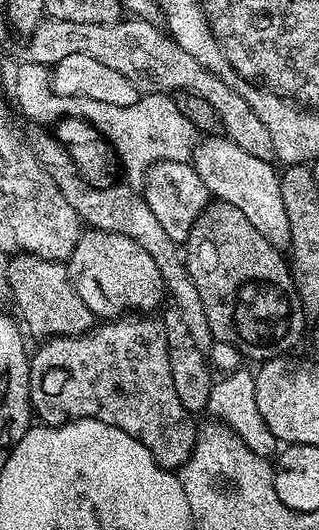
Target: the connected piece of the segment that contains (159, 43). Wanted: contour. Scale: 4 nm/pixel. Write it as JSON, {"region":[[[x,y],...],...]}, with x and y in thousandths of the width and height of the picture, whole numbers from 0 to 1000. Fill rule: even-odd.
{"region":[[[417,30],[401,38],[348,45],[235,45],[235,38],[144,32],[116,47],[110,60],[88,66],[88,115],[163,128],[207,106],[282,102],[298,106],[298,113],[323,113],[335,128],[361,128],[361,136],[373,136],[445,179],[608,170],[680,213],[683,226],[705,236],[702,251],[743,268],[762,287],[787,287],[787,294],[812,294],[812,302],[828,306],[859,304],[850,255],[759,181],[699,158],[671,136],[636,128],[608,108],[574,98],[514,55],[489,57],[483,43],[436,32]]]}

